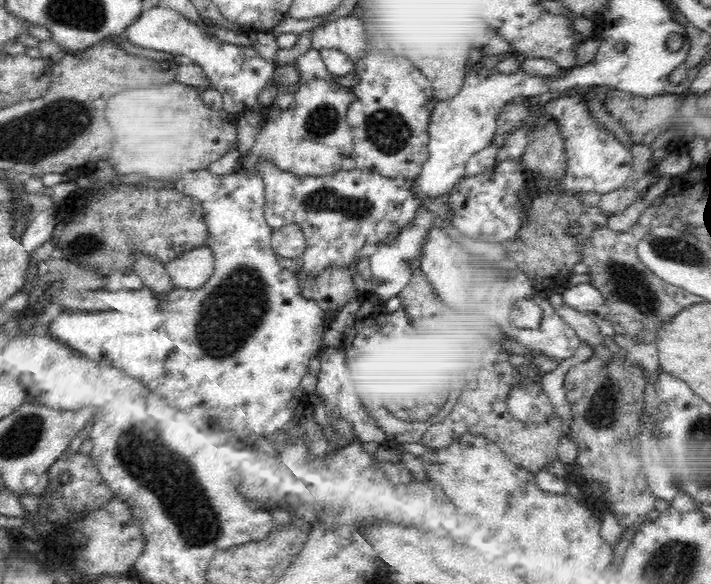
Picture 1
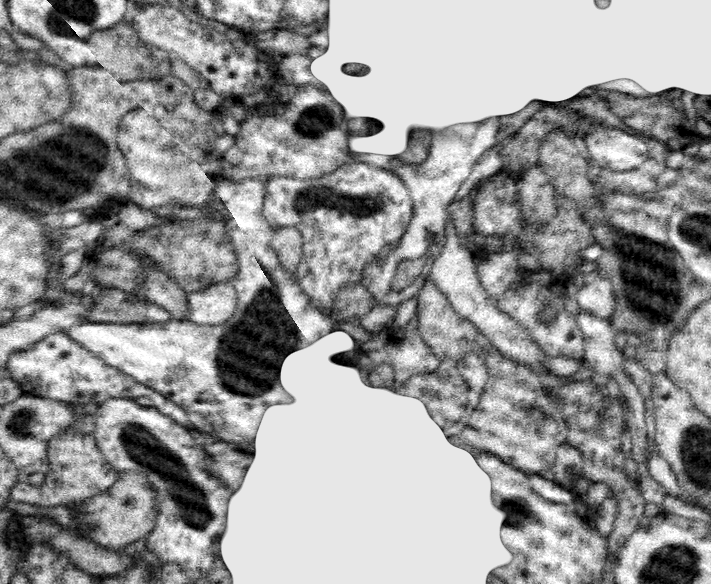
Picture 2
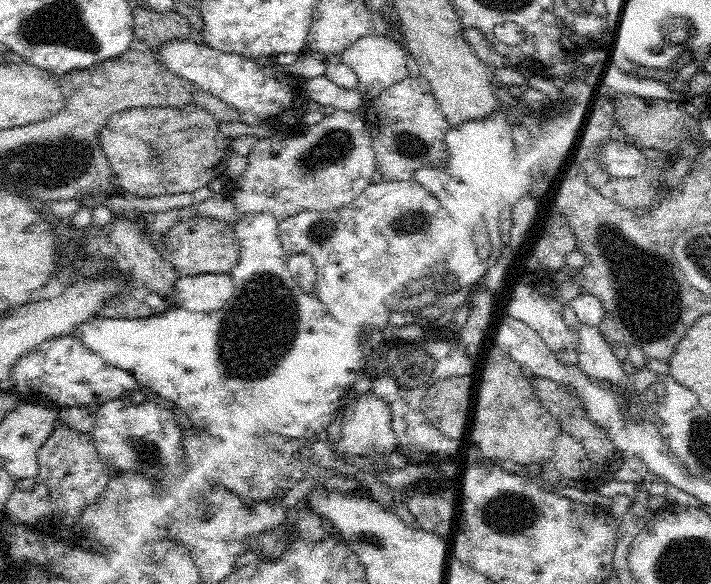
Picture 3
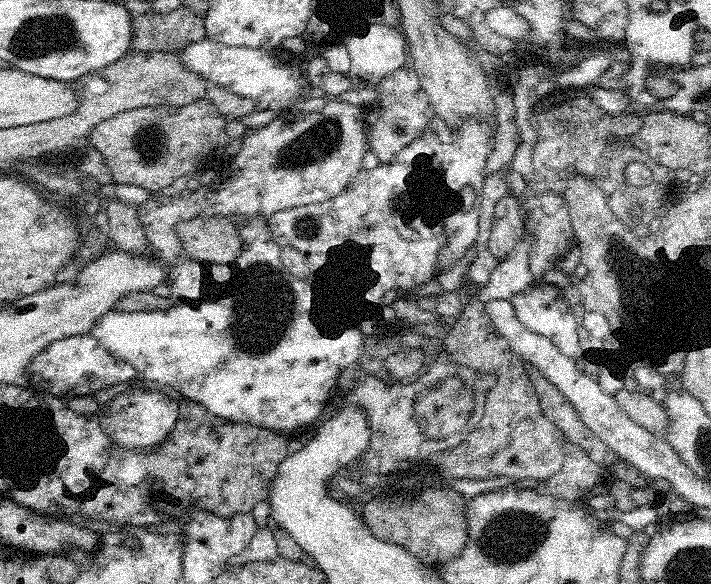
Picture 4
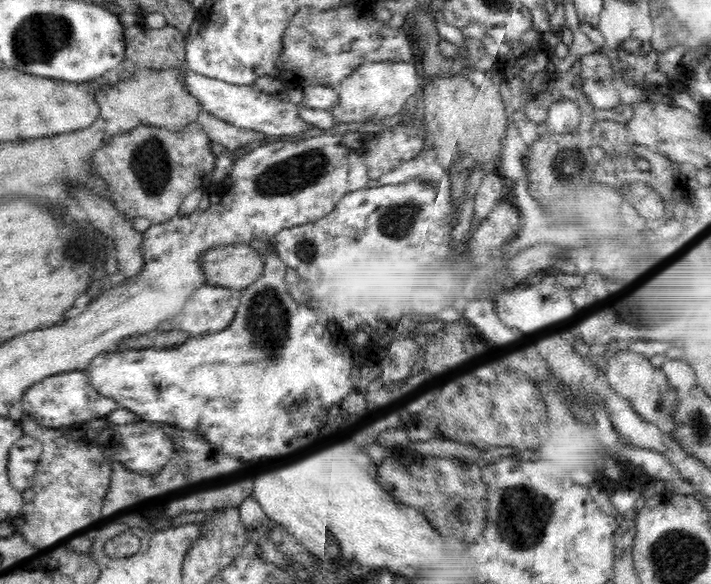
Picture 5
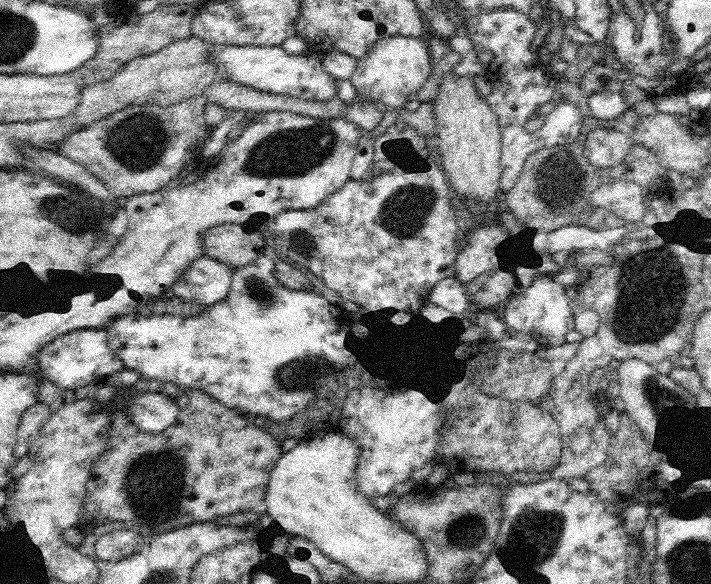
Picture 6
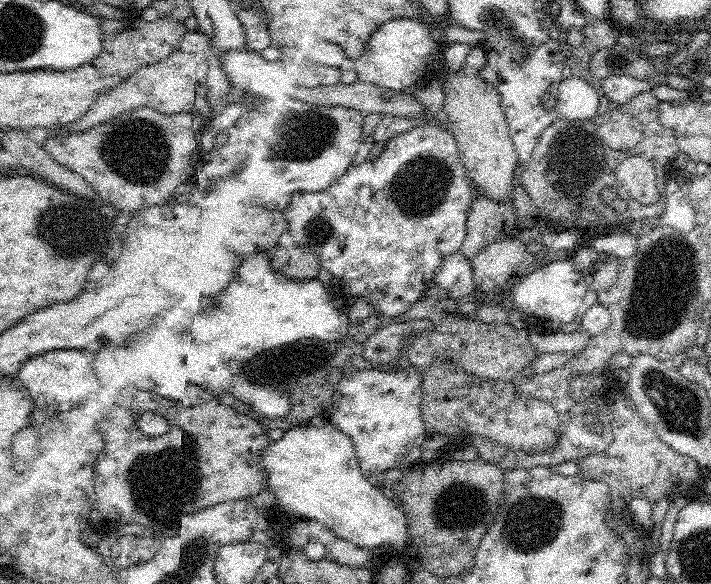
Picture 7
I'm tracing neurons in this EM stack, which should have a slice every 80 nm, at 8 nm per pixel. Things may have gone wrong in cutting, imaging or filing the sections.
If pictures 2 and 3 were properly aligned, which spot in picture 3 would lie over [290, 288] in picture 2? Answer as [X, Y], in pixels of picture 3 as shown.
[308, 299]

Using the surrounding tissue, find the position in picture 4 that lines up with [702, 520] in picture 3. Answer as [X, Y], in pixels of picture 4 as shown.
[705, 530]

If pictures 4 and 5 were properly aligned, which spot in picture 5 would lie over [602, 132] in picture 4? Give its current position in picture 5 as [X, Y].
[592, 122]

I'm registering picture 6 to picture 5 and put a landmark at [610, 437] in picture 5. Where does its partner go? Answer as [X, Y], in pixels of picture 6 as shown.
[622, 450]

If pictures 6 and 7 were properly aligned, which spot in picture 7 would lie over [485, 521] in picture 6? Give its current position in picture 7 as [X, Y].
[479, 497]

